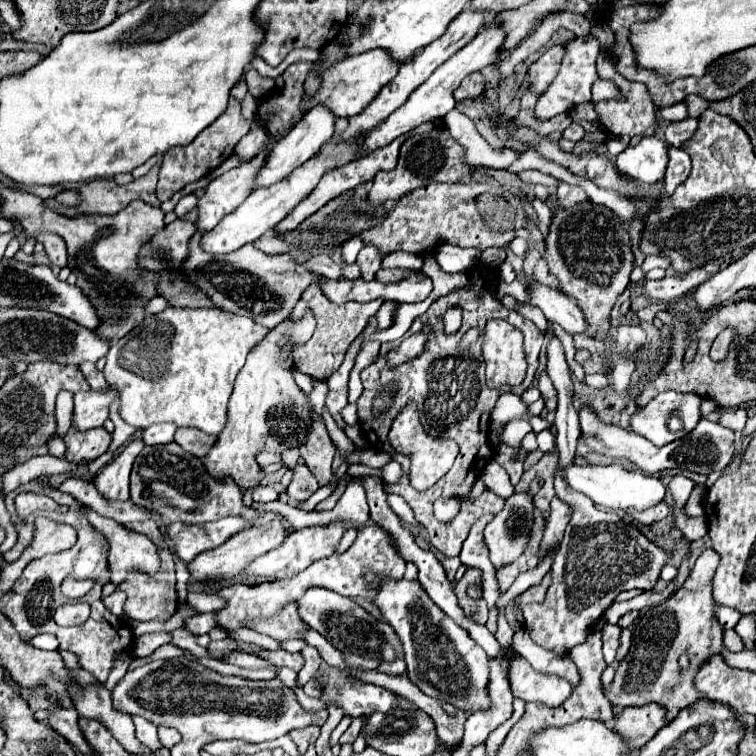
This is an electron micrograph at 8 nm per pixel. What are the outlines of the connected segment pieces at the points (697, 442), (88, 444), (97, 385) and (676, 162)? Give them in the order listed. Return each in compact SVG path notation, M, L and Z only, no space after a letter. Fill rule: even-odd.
M589 406L581 408L579 412L579 420L581 420L581 438L587 446L591 446L595 452L599 454L607 454L611 458L627 458L629 462L633 462L641 472L645 474L657 474L661 470L669 470L669 468L685 468L697 474L711 474L713 470L723 470L729 466L729 462L733 460L735 454L735 436L729 428L723 428L719 422L711 422L707 418L701 418L701 422L695 426L693 432L685 434L685 438L679 438L677 442L671 442L667 446L655 446L649 440L641 438L639 434L621 430L617 426L611 424L603 424Z
M73 426L65 434L65 460L69 462L85 462L95 460L107 452L111 444L111 434L105 428L93 428L87 432L77 432Z
M85 362L85 364L81 364L81 370L83 370L83 374L85 374L85 378L87 378L89 386L91 386L91 390L97 390L97 392L107 392L109 390L103 374L95 368L95 364Z
M671 146L669 152L669 166L667 166L667 174L665 174L665 194L671 196L675 192L675 188L687 180L691 172L691 158L685 150L679 150L675 146Z

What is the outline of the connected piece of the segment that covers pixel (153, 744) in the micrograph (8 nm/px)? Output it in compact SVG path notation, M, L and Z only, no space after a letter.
M137 716L137 718L133 718L133 722L135 722L135 728L137 728L137 740L141 742L141 744L145 744L147 748L151 748L151 750L159 750L161 748L161 742L159 742L159 738L157 738L157 726L155 724L151 724L151 722L147 722L145 718L141 718L141 716Z

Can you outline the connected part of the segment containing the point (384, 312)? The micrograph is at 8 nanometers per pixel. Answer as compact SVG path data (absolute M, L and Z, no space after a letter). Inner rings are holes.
M385 300L385 302L383 302L383 306L379 308L379 312L377 312L377 316L375 316L379 330L385 330L385 328L389 328L389 326L393 324L397 306L399 306L399 302L393 302L393 300Z

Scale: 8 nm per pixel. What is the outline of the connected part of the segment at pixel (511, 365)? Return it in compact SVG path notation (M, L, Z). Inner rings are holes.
M489 320L483 332L483 358L487 364L487 386L497 390L499 386L517 386L523 382L527 362L523 349L523 334L505 320Z

